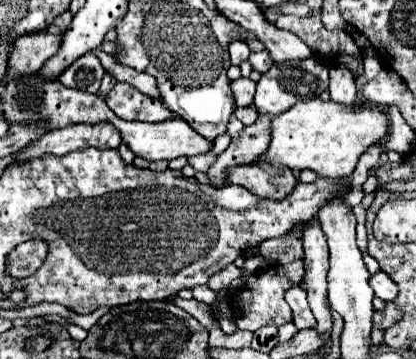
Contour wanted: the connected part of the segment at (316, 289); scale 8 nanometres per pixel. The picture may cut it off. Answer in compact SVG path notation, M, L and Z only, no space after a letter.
M313 218L309 228L303 232L303 250L305 250L305 286L307 300L317 320L317 334L325 336L331 332L333 318L327 300L327 272L329 272L329 250L327 238L319 226L319 220Z

